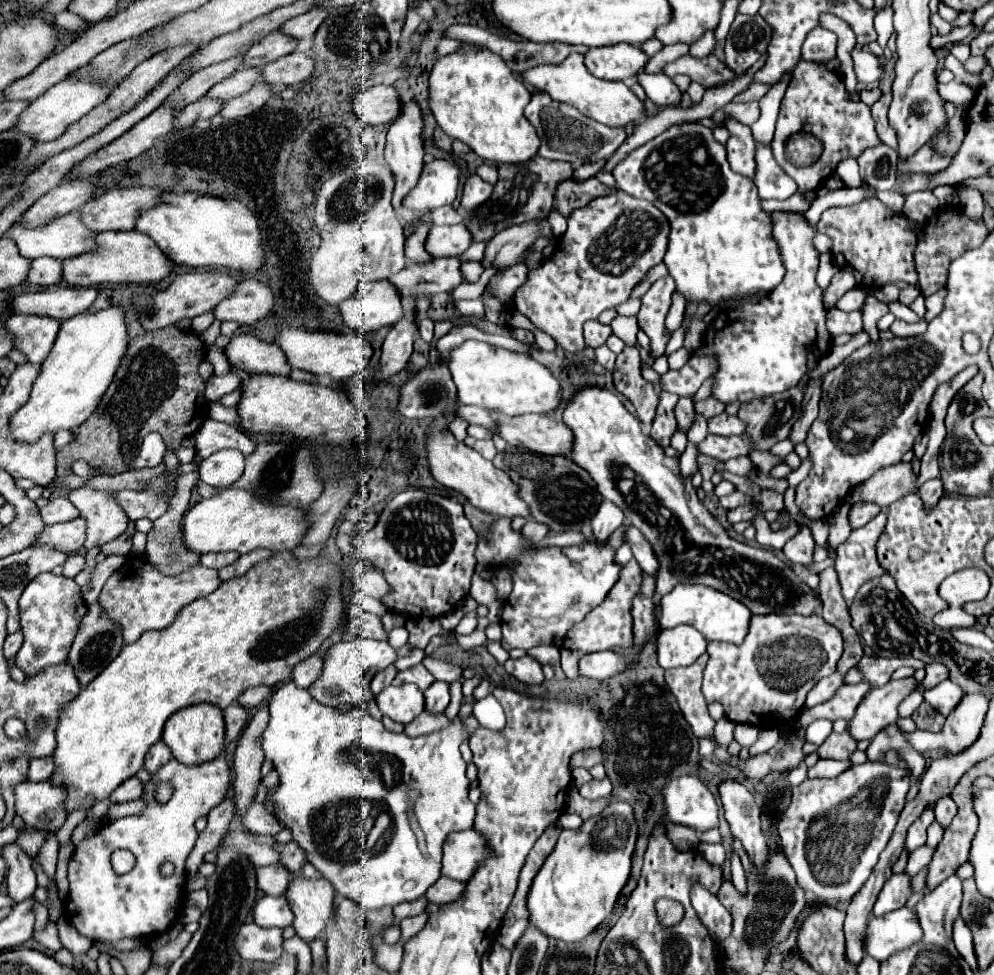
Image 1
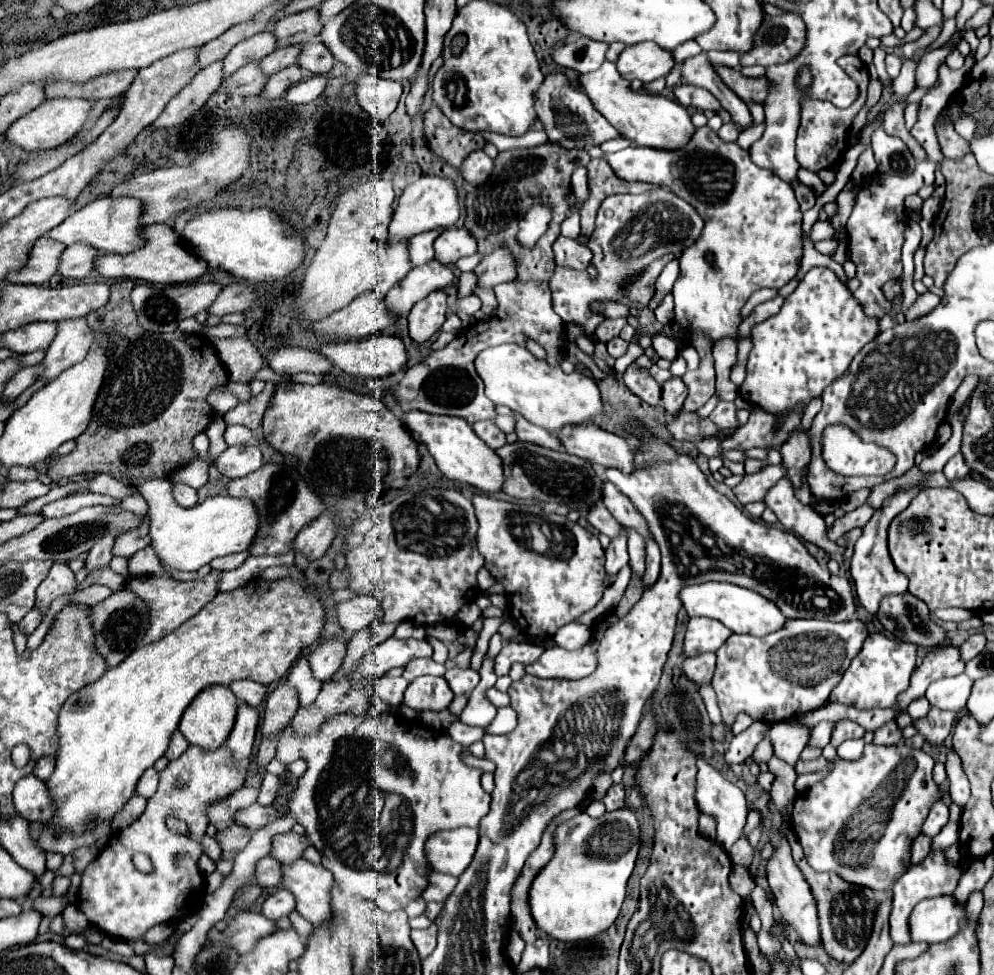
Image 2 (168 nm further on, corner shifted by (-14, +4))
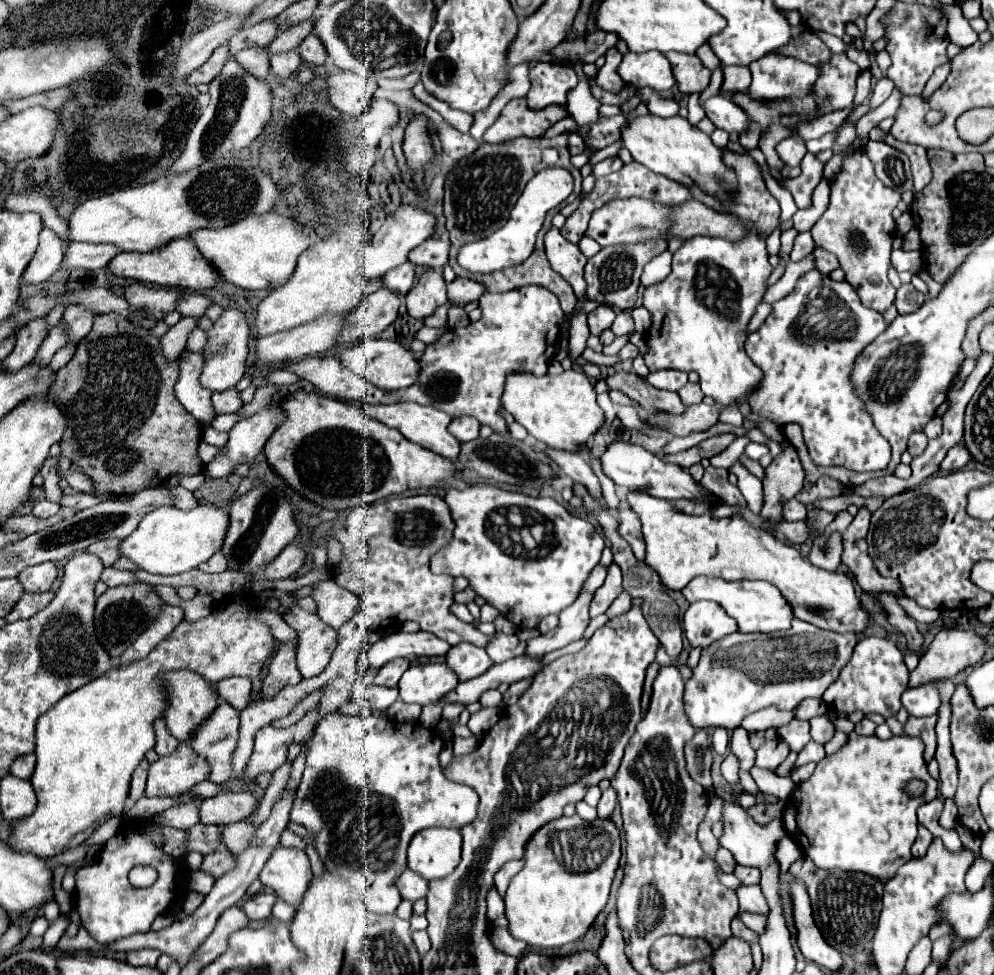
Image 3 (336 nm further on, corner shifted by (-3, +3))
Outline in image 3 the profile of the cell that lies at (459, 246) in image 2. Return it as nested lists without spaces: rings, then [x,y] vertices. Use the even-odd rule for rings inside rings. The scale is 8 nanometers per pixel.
[[[429,238],[423,244],[419,244],[417,248],[413,248],[409,252],[409,260],[415,262],[417,266],[427,266],[427,268],[443,268],[449,260],[449,242],[437,240],[437,238]]]

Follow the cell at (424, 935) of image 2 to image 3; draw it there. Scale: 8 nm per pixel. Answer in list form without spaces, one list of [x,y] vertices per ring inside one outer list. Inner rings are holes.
[[[421,930],[421,932],[413,932],[411,938],[413,938],[415,946],[417,946],[417,952],[419,952],[421,956],[425,956],[425,954],[429,952],[429,948],[431,948],[431,942],[429,942],[429,938],[427,938],[427,932],[425,932],[425,930]]]

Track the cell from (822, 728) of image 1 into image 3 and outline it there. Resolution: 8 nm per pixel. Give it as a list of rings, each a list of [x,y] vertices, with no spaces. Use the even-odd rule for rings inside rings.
[[[793,718],[793,720],[791,720],[789,724],[785,724],[785,726],[779,726],[779,728],[777,728],[777,734],[779,734],[781,738],[785,738],[785,742],[789,744],[789,748],[791,748],[793,752],[801,752],[803,746],[811,740],[811,736],[809,736],[809,722],[797,720],[797,718]]]

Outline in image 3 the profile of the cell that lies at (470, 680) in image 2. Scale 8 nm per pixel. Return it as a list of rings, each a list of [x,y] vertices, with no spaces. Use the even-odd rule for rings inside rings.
[[[469,642],[451,646],[451,650],[445,656],[445,664],[449,670],[453,670],[457,674],[459,682],[477,678],[477,676],[485,674],[487,668],[493,666],[485,648],[477,648]]]

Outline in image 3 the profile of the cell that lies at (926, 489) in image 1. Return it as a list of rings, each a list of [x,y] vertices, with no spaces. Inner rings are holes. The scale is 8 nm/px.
[[[957,444],[955,448],[951,448],[949,452],[947,452],[947,456],[943,458],[943,462],[941,462],[941,470],[943,472],[953,472],[953,470],[959,470],[959,468],[963,468],[967,462],[969,462],[969,452],[963,448],[963,444]]]

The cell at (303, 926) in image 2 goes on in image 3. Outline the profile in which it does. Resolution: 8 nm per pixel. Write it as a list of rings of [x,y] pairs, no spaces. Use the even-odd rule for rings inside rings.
[[[281,900],[275,902],[275,906],[273,906],[273,918],[291,924],[293,916],[295,916],[295,910],[293,910],[289,904],[285,904],[285,902],[281,902]]]

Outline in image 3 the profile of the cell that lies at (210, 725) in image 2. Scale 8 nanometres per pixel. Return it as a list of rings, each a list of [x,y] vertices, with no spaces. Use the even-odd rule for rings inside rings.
[[[177,670],[177,672],[163,674],[163,680],[165,680],[165,686],[169,690],[169,706],[167,706],[165,716],[163,716],[167,722],[167,728],[179,742],[189,742],[191,736],[197,732],[197,728],[217,708],[219,694],[211,688],[211,684],[203,676],[199,676],[191,670]]]

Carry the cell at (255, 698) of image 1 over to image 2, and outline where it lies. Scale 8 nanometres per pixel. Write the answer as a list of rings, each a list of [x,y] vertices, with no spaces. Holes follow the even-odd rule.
[[[238,679],[238,681],[230,683],[230,689],[238,699],[248,703],[250,707],[258,707],[266,697],[266,687],[262,683],[254,683],[250,679]]]

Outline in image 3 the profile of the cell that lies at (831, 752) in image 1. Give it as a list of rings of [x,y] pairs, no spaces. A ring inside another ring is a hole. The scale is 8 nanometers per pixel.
[[[817,716],[817,718],[811,718],[811,738],[819,744],[825,744],[833,738],[833,734],[837,732],[837,728],[833,726],[833,722],[827,718],[827,716]]]

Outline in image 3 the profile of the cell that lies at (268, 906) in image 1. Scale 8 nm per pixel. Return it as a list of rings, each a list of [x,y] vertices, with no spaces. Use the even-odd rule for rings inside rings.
[[[265,890],[265,892],[259,892],[251,898],[247,898],[243,902],[243,910],[249,916],[249,920],[265,920],[271,916],[271,908],[273,908],[275,900],[277,900],[277,896],[269,890]]]

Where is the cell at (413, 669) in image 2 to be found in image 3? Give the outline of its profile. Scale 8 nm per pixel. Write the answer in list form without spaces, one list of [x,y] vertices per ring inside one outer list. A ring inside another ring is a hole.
[[[405,658],[391,660],[391,664],[385,664],[385,666],[377,672],[373,684],[381,684],[381,686],[395,688],[397,682],[399,682],[399,678],[403,676],[403,672],[405,672],[409,666],[411,666],[411,664],[409,664],[409,660],[405,660]]]

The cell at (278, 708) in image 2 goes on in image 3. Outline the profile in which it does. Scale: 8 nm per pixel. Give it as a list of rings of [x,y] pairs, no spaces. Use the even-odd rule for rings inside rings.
[[[281,644],[269,664],[269,674],[263,680],[261,694],[263,698],[273,698],[285,686],[299,682],[301,682],[301,674],[295,666],[295,650],[289,644]]]

